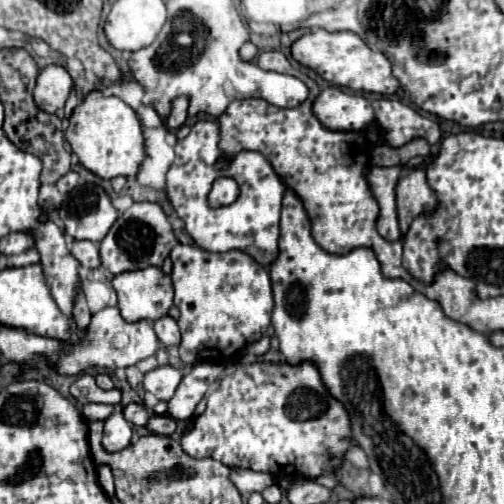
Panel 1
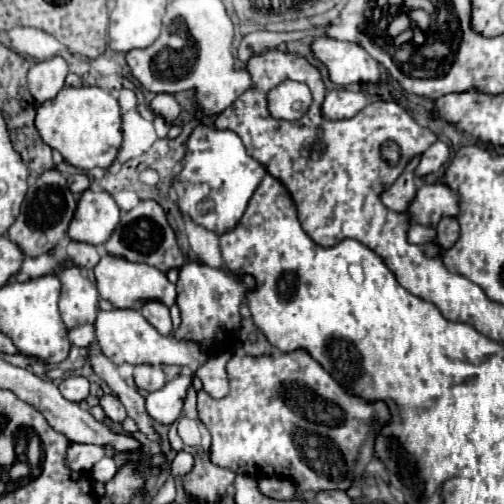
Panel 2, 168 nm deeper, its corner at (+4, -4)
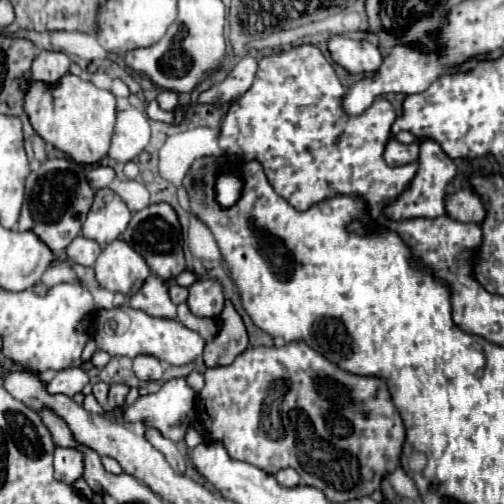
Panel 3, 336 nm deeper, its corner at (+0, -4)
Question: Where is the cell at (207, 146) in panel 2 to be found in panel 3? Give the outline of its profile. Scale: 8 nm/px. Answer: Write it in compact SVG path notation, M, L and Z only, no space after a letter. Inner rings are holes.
M230 170L218 176L216 180L216 200L224 206L230 208L232 204L236 204L236 200L240 198L242 192L242 176L238 170Z

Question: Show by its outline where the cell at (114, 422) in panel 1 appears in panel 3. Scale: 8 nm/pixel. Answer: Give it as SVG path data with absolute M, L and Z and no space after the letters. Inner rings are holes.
M56 448L54 450L54 476L64 484L74 484L84 470L84 454L74 448Z

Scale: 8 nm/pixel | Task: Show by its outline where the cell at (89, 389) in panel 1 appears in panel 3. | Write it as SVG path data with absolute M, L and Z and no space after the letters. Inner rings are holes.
M72 366L68 370L56 372L52 382L46 384L46 390L50 394L64 394L64 396L74 396L78 394L84 386L88 384L88 372L80 366Z

